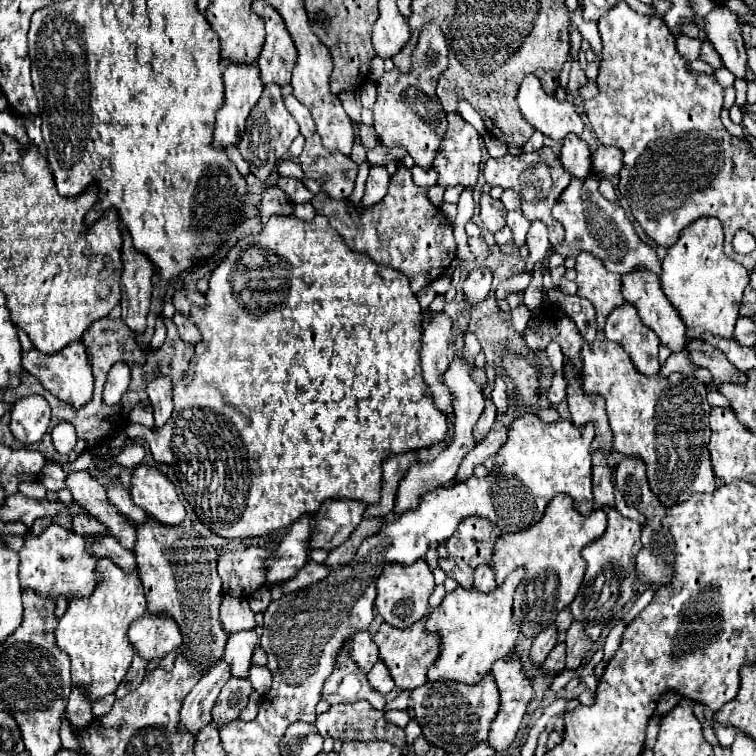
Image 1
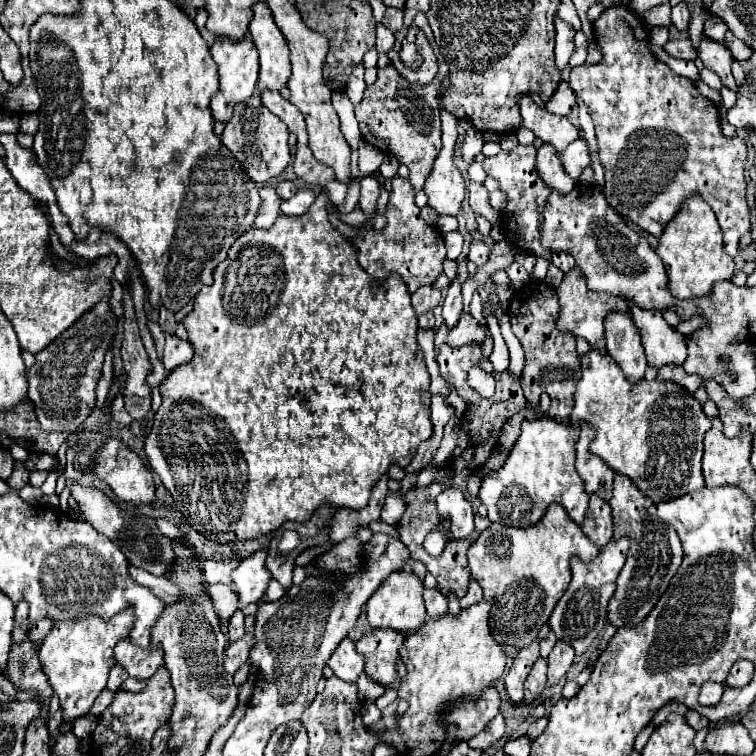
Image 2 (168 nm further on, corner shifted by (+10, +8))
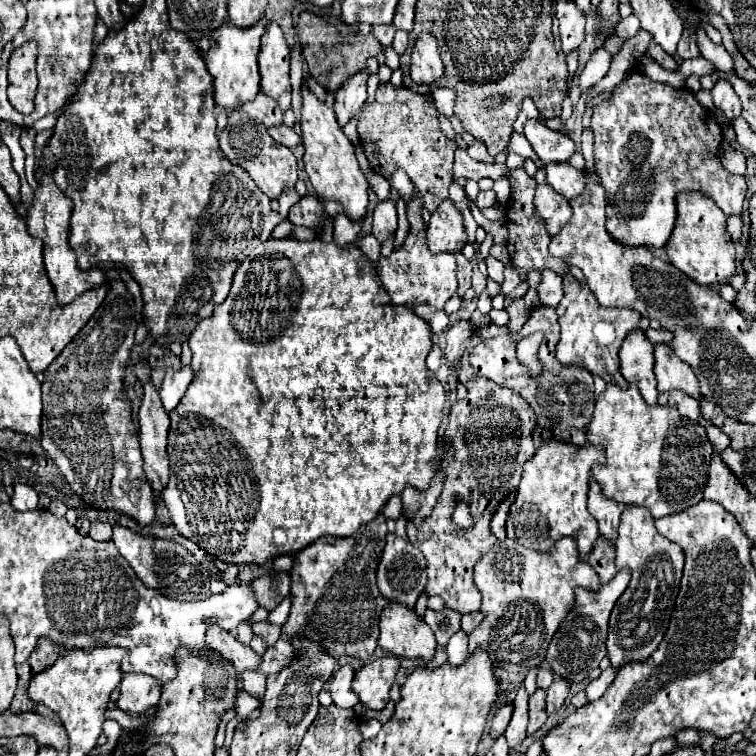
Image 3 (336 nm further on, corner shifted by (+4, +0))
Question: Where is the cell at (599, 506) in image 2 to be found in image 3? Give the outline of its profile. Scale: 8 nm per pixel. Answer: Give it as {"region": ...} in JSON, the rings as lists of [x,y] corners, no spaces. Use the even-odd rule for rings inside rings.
{"region":[[[598,538],[592,554],[586,558],[586,562],[594,568],[594,572],[598,574],[598,578],[600,578],[602,584],[610,582],[614,578],[614,574],[616,574],[614,554],[616,554],[614,546],[608,546],[608,542],[604,542],[602,538]]]}

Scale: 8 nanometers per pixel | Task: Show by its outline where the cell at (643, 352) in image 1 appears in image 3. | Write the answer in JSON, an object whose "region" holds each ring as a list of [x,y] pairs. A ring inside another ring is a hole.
{"region":[[[642,330],[632,332],[620,348],[620,372],[626,382],[636,384],[644,400],[652,406],[658,400],[654,378],[654,344],[646,340]]]}

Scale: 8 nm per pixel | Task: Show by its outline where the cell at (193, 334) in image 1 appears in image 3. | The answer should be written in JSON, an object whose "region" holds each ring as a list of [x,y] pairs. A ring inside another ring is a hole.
{"region":[[[190,366],[180,368],[180,370],[172,370],[172,368],[166,370],[164,382],[160,386],[160,398],[162,398],[162,404],[166,410],[174,410],[180,404],[190,382],[192,382]]]}

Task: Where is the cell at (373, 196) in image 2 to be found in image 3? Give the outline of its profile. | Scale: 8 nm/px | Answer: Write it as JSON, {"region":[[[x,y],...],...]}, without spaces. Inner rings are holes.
{"region":[[[384,200],[376,206],[374,210],[374,222],[372,222],[372,234],[380,240],[386,242],[390,238],[394,238],[396,234],[396,202],[392,200]]]}

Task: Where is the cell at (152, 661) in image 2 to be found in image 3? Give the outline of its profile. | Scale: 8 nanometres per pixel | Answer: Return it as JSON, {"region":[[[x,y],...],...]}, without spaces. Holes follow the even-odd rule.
{"region":[[[126,674],[120,684],[120,698],[116,708],[126,714],[144,714],[148,708],[156,706],[160,700],[160,686],[144,674]]]}

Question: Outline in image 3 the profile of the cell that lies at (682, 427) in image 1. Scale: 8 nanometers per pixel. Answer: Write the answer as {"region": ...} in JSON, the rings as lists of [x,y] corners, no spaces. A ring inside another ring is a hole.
{"region":[[[608,384],[596,404],[594,418],[588,428],[588,442],[600,446],[606,454],[606,466],[594,466],[592,478],[598,482],[608,500],[614,500],[620,506],[644,506],[650,510],[652,518],[678,514],[702,500],[712,460],[712,444],[706,438],[706,428],[700,422],[682,418],[676,406],[648,406],[636,386],[620,390],[618,386]]]}

